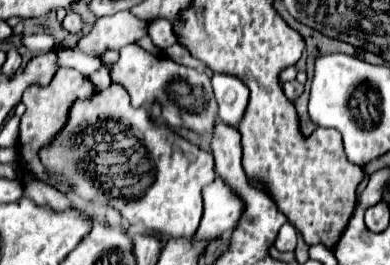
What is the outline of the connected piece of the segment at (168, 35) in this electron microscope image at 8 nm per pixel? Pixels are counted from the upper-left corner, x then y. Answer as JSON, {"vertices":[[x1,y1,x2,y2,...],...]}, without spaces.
{"vertices":[[155,20,153,24,149,24,149,36,159,48,169,48,177,42,173,22,169,22,169,20]]}

